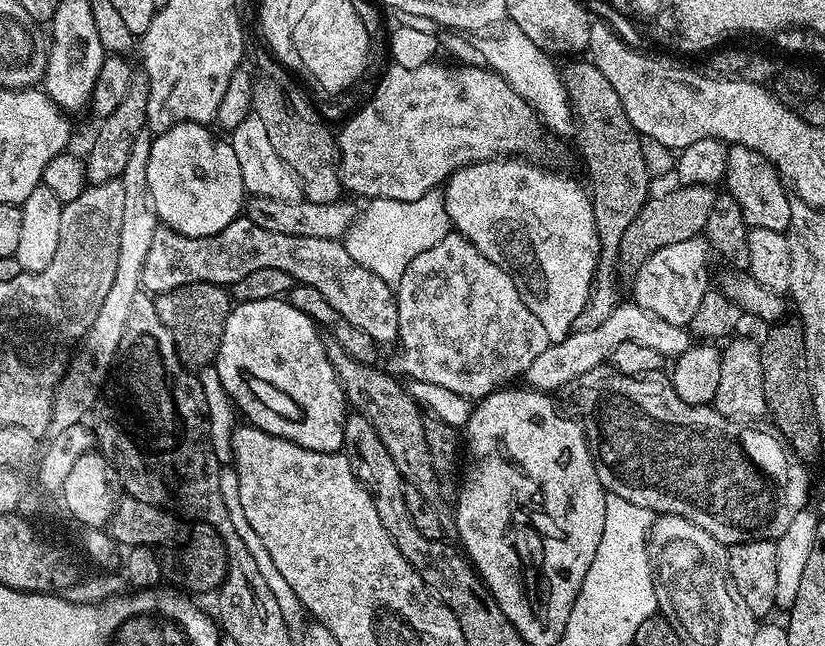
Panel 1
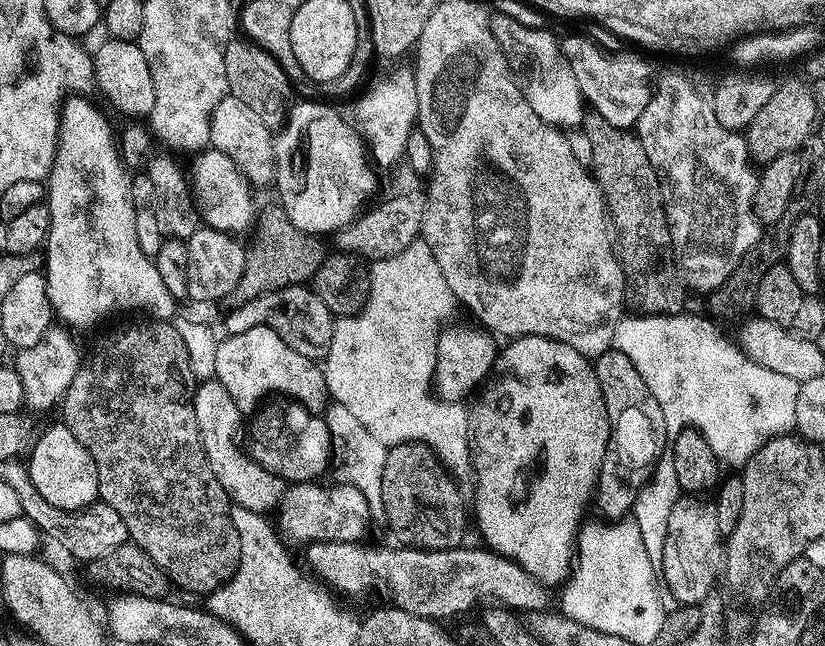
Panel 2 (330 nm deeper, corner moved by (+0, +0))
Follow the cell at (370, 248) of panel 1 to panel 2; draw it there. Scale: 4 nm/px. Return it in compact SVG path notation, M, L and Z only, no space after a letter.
M422 238L415 240L413 244L406 246L406 250L402 250L385 260L375 261L368 268L368 294L364 300L363 307L355 315L341 315L336 320L336 329L332 335L328 353L324 355L322 367L324 369L324 384L328 387L329 397L335 403L346 406L346 410L350 410L350 414L354 414L354 418L358 418L358 422L362 422L362 426L366 426L366 430L370 430L370 434L374 434L374 438L378 438L378 442L389 446L393 444L424 444L435 452L436 459L441 465L445 464L453 472L451 475L457 481L459 481L458 479L471 481L473 475L472 451L468 445L469 409L467 407L463 408L465 405L455 400L441 400L434 391L436 347L440 341L442 329L445 327L445 325L443 326L444 319L457 306L458 301L452 295L450 286L446 286L446 278L442 278L442 270L438 270L438 262L434 262L434 254L430 254L430 246L426 246L426 242Z

